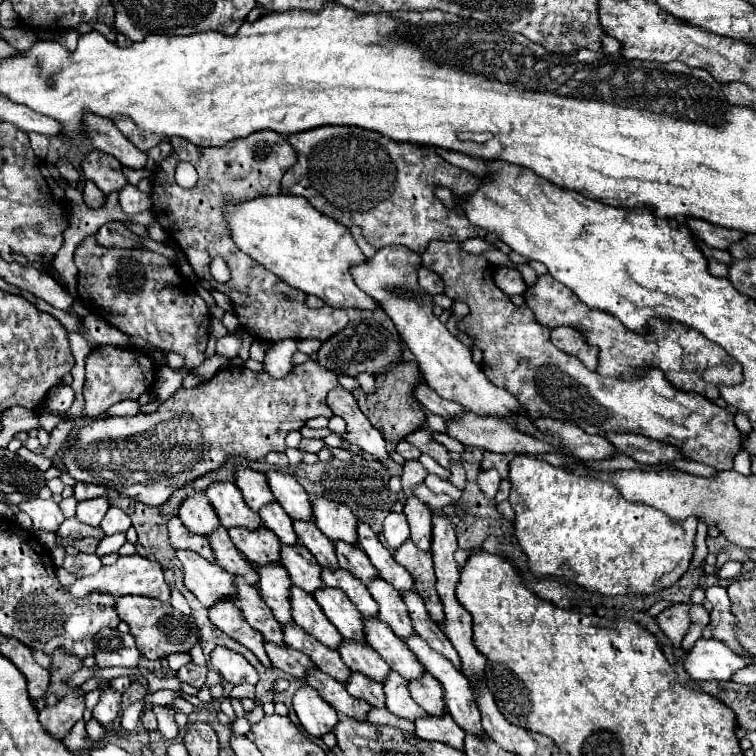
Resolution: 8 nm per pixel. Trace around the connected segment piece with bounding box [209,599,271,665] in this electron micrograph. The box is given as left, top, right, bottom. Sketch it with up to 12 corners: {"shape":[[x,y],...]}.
{"shape":[[231,599],[209,607],[209,619],[263,665],[271,665],[263,635],[243,623]]}

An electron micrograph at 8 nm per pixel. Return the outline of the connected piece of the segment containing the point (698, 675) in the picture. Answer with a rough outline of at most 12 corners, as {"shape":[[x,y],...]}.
{"shape":[[703,637],[685,659],[697,681],[729,681],[745,659]]}

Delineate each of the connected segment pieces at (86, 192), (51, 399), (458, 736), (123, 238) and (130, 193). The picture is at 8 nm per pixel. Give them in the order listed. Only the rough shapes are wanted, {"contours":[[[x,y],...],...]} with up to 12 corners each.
{"contours":[[[87,181],[83,199],[87,207],[97,209],[103,205],[105,195]],[[55,385],[45,405],[49,411],[67,411],[75,391],[71,385]],[[445,711],[415,719],[415,735],[463,749],[465,731]],[[105,223],[95,241],[101,247],[139,247],[123,223]],[[127,185],[119,193],[123,213],[133,217],[151,207],[149,193]]]}

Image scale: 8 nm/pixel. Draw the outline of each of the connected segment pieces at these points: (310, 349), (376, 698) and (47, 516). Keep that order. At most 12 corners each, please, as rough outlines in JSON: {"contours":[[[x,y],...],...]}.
{"contours":[[[317,339],[298,340],[298,350],[311,355],[322,345]],[[359,671],[345,683],[349,695],[385,707],[383,685]],[[29,499],[19,509],[33,527],[55,531],[63,513],[53,499]]]}

